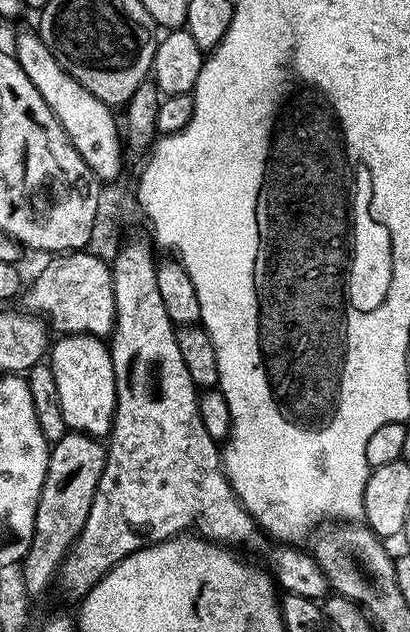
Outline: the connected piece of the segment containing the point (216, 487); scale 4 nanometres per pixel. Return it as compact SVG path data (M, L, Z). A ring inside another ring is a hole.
M132 237L128 242L124 241L110 262L116 304L116 326L110 334L116 380L116 414L106 441L102 479L98 479L98 487L90 503L90 515L86 515L82 531L60 564L60 593L66 600L79 603L110 570L131 553L195 530L205 541L214 541L225 547L237 547L248 541L254 552L264 553L263 564L285 594L293 593L319 602L330 593L326 571L322 571L311 552L304 550L303 553L300 550L303 548L292 543L270 543L269 538L254 527L246 507L238 499L224 473L221 446L210 439L210 435L206 435L206 427L202 427L198 390L190 379L190 371L186 371L182 351L178 351L176 329L170 315L166 315L166 303L162 303L162 294L158 292L158 257L152 254L153 242L145 237Z

